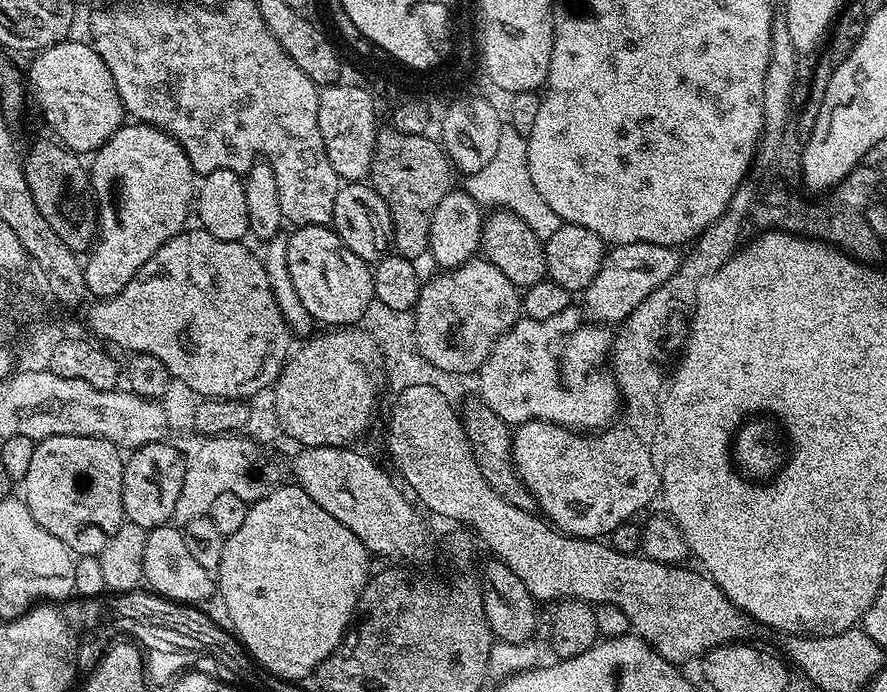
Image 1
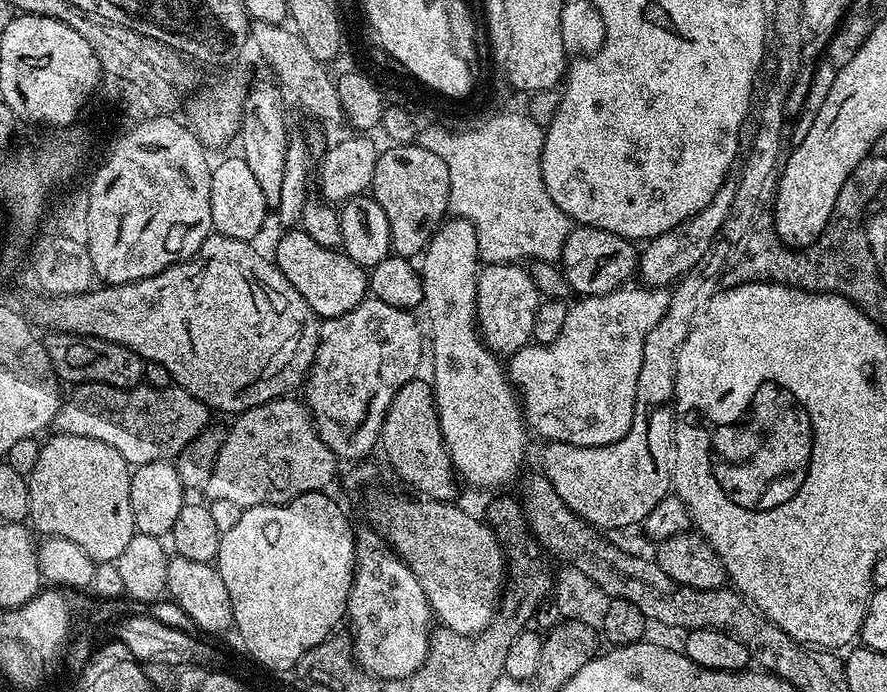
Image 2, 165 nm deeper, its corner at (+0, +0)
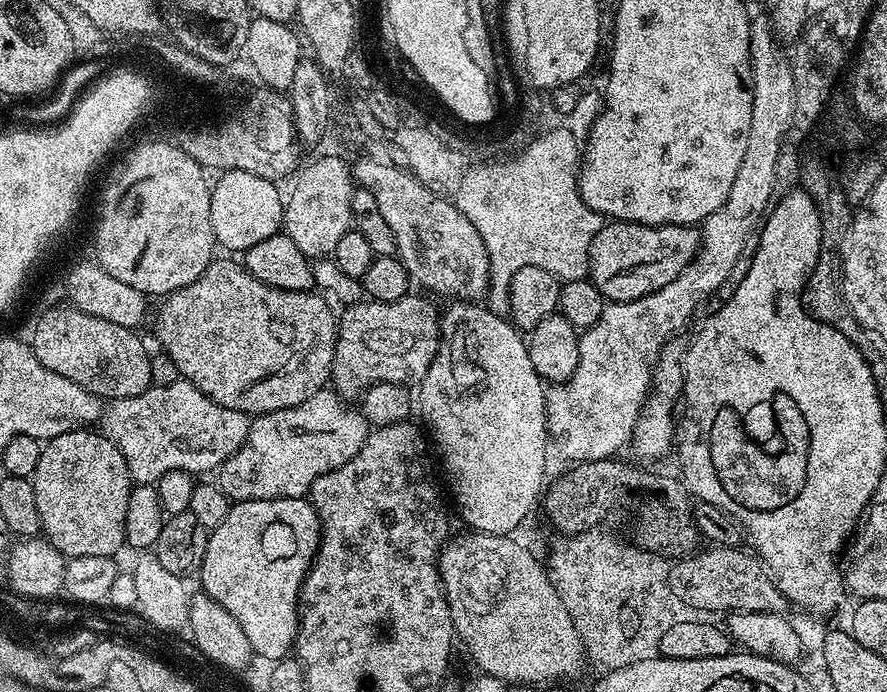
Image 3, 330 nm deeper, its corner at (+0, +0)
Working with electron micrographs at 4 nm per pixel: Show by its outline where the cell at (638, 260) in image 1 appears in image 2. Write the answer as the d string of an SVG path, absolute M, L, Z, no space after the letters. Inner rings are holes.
M738 179L724 180L718 194L714 194L712 201L702 210L698 210L698 214L694 214L690 218L686 218L686 222L666 230L666 234L647 241L638 252L639 283L649 288L672 286L691 268L698 266L698 262L702 262L704 255L711 250L712 243L716 241L717 234L720 233L726 222L726 218L734 206L734 194L738 194Z

